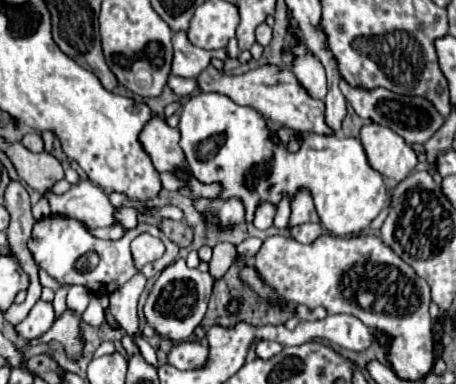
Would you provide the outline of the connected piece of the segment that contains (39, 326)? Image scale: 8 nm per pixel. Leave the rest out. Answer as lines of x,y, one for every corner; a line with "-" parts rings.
38,301
30,315
20,323
16,325
16,331
20,337
26,337
26,339
36,339
40,335
44,335
52,323
54,323
56,315
54,315
54,309
52,309
52,303
48,301

